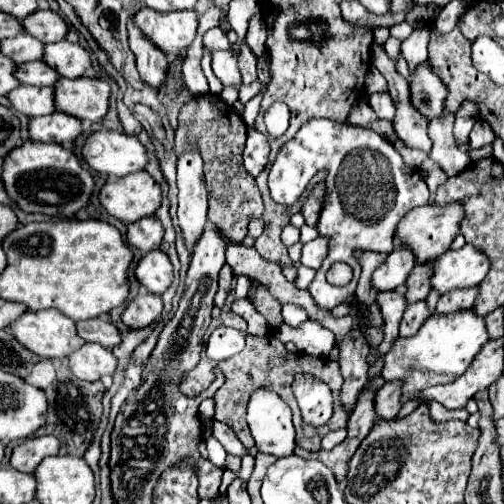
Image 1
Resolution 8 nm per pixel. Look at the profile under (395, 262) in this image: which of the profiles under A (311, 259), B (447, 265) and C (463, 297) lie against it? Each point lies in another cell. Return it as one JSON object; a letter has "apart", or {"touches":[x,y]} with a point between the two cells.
{"A":"apart","B":"apart","C":"apart"}

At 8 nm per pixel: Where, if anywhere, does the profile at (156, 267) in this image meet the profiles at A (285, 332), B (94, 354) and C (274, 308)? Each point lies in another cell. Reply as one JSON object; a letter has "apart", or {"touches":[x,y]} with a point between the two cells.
{"A":"apart","B":"apart","C":"apart"}

